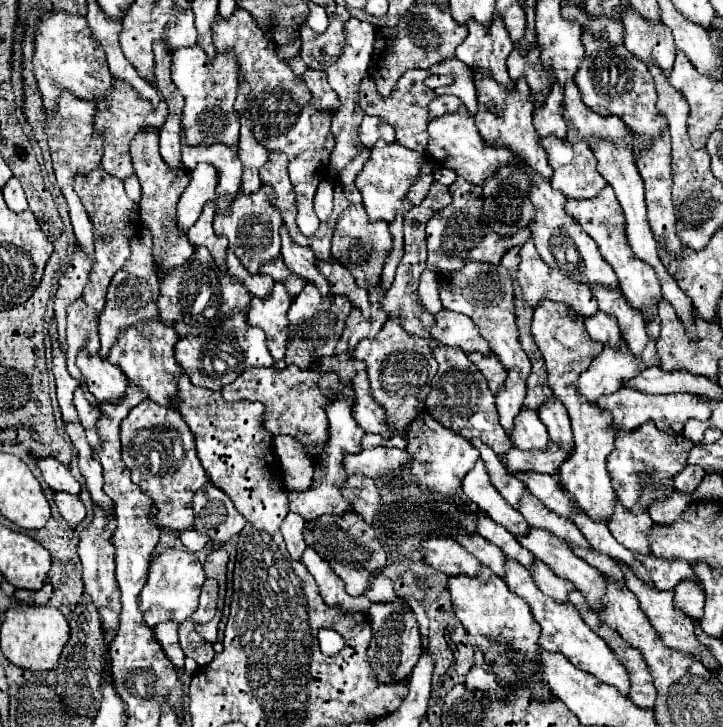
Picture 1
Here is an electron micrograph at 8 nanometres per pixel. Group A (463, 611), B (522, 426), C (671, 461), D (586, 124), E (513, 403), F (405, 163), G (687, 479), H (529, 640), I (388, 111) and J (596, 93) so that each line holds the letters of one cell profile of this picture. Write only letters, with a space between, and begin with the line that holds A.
A H
B
C
D
E
F
G
I
J

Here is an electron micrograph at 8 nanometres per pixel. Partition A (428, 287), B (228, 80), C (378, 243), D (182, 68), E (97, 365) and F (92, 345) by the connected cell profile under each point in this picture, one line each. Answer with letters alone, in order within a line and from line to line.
A
B D
C
E
F

